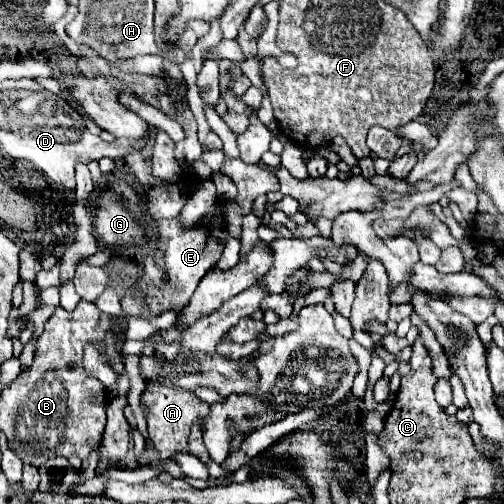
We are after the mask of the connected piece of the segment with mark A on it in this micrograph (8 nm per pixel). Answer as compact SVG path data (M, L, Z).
M150 382L146 384L146 392L142 396L144 404L150 408L148 414L148 434L154 442L160 458L165 459L165 447L188 448L188 438L192 432L192 426L198 424L204 430L206 416L210 412L210 406L194 396L194 392L184 390L180 386L170 386L162 382Z

